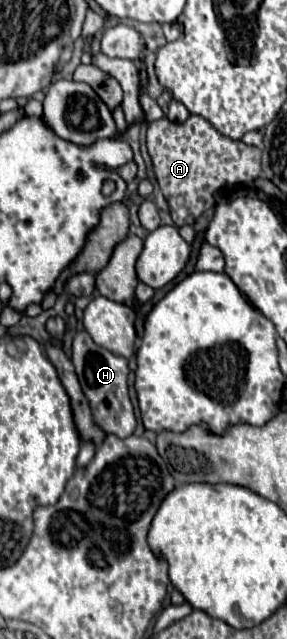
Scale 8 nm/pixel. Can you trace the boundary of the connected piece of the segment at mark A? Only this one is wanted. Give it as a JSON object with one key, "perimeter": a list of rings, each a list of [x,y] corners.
{"perimeter":[[[189,115],[183,123],[173,123],[167,117],[149,123],[147,149],[153,159],[157,183],[171,207],[171,217],[177,227],[193,225],[207,209],[213,207],[213,195],[221,187],[251,183],[259,177],[259,149],[243,141],[227,141],[215,133],[203,117]]]}

